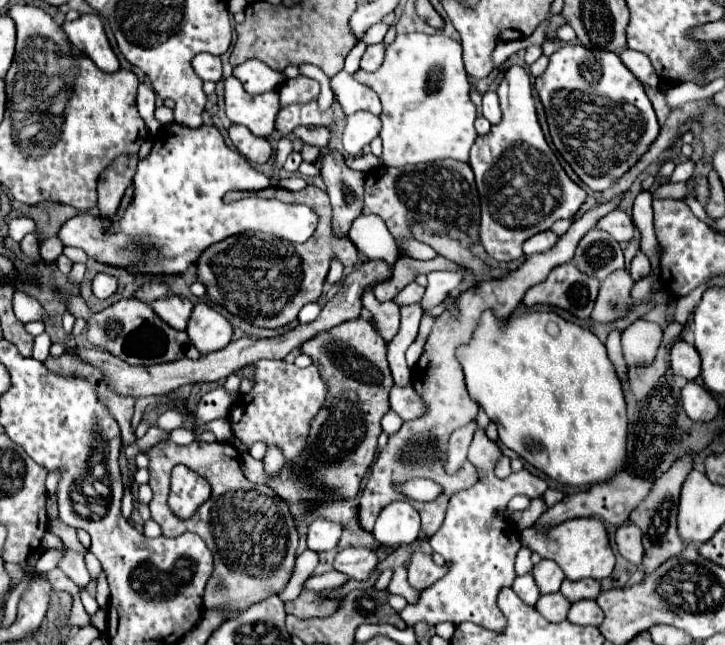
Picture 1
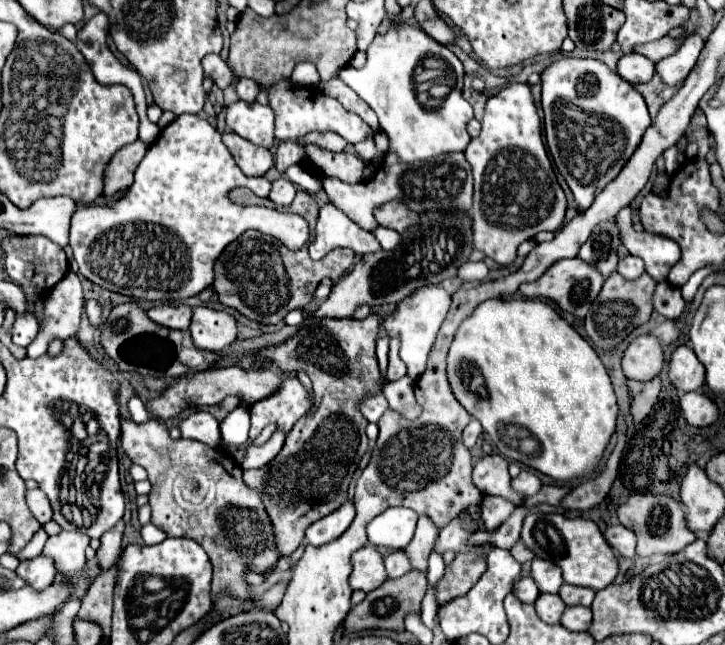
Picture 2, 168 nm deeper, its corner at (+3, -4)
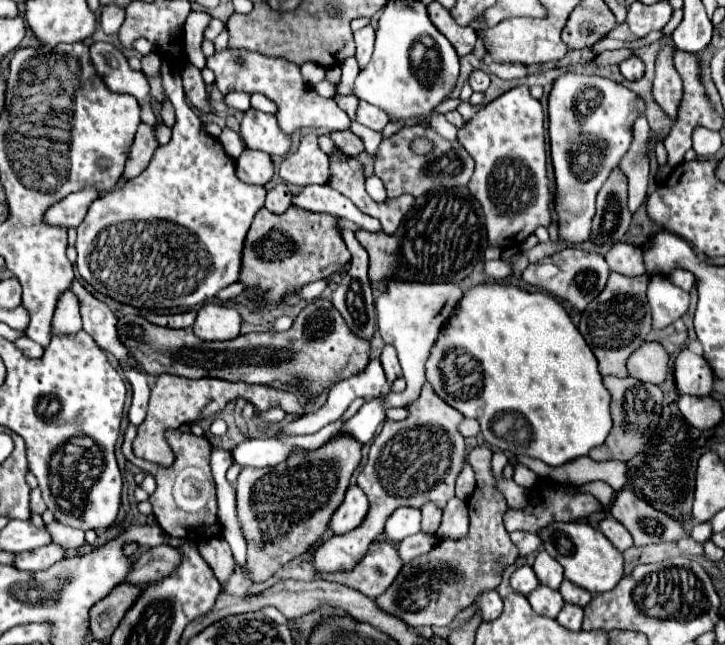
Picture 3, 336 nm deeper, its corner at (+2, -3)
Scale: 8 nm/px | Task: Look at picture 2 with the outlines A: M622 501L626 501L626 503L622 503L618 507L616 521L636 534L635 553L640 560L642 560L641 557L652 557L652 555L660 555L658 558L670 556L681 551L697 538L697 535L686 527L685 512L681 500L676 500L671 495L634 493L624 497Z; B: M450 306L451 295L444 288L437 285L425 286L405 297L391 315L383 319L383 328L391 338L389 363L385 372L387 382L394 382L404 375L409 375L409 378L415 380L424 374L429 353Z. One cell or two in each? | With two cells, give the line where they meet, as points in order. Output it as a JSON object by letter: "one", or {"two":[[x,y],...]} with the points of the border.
{"A":"one","B":{"two":[[391,338],[397,337],[399,339],[398,353],[405,364],[406,374]]}}

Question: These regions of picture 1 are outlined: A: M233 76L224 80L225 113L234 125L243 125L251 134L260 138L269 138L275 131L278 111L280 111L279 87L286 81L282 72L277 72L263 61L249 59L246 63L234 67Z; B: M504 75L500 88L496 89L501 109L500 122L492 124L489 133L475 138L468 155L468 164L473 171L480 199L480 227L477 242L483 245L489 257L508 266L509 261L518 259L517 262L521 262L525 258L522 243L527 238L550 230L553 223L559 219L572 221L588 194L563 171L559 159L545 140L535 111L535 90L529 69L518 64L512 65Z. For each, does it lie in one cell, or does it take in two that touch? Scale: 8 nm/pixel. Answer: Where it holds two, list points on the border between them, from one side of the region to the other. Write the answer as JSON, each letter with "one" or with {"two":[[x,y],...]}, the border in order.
{"A":{"two":[[233,76],[250,94],[260,94],[269,90],[277,91]]},"B":"one"}

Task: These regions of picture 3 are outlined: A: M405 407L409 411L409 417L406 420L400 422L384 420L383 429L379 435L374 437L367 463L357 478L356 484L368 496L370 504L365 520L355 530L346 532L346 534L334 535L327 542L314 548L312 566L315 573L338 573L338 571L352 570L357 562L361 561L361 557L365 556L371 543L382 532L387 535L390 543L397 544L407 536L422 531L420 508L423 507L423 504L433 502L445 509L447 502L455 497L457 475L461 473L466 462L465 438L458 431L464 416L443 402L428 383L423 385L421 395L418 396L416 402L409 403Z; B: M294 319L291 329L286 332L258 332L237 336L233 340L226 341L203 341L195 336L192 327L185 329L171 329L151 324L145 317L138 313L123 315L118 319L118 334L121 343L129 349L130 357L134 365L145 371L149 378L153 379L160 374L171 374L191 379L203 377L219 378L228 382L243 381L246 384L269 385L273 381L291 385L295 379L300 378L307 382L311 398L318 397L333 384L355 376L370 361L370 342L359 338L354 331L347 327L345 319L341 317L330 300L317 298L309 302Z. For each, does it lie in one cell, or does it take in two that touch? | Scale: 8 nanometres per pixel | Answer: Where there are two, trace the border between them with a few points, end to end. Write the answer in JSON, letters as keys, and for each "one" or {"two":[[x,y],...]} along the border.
{"A":{"two":[[419,508],[400,506],[385,521],[384,531]]},"B":"one"}

